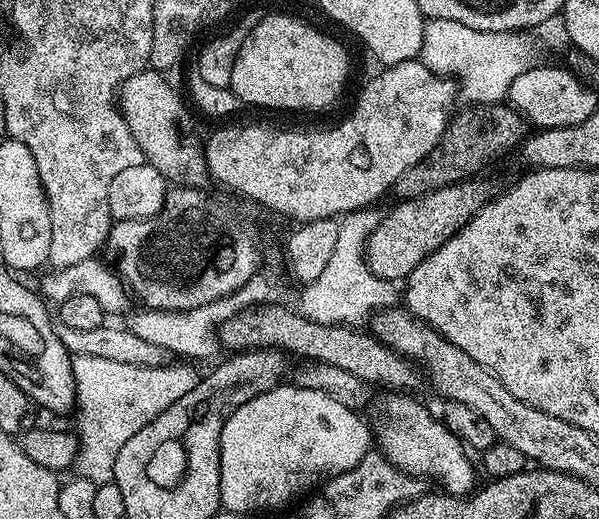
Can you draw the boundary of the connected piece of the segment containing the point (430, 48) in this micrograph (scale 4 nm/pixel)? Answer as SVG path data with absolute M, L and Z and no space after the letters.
M432 18L427 21L422 41L421 62L432 72L449 76L460 83L460 94L470 104L483 102L500 102L509 95L512 80L520 76L520 72L528 72L535 66L534 46L522 32L484 32L476 28L468 28L468 24L456 24L456 20L440 20Z

